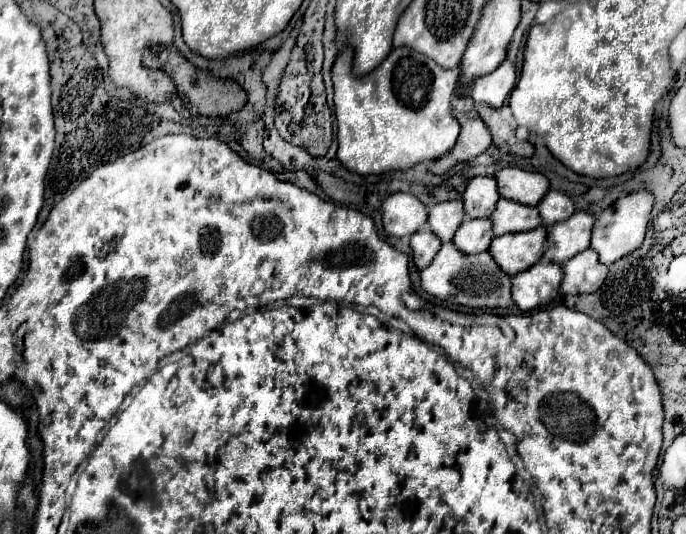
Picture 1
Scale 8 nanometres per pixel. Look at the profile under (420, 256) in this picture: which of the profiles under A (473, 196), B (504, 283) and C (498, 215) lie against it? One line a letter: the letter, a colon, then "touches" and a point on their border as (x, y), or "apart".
A: apart
B: touches (432, 258)
C: apart

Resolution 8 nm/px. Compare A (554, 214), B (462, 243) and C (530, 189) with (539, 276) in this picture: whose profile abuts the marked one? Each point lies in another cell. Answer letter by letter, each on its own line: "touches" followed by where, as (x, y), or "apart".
A: apart
B: apart
C: apart

